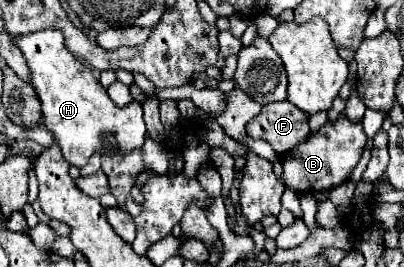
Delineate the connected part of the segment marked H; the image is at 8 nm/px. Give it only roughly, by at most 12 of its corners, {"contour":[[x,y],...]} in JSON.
{"contour":[[60,31],[16,37],[42,123],[80,169],[142,149],[140,103],[116,107]]}

